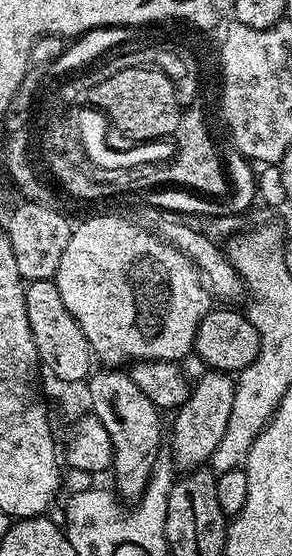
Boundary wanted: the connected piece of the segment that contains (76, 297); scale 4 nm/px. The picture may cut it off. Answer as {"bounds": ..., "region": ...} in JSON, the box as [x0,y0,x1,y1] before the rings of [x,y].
{"bounds":[54,215,214,365],"region":[[[96,215],[93,219],[88,219],[85,223],[76,223],[72,229],[70,241],[66,241],[66,250],[62,252],[62,261],[58,261],[58,269],[54,276],[58,285],[58,293],[62,293],[62,305],[70,309],[74,321],[86,333],[86,341],[90,341],[93,356],[100,359],[104,365],[124,365],[129,361],[139,361],[142,359],[167,359],[169,361],[180,361],[183,355],[191,356],[196,346],[196,334],[198,325],[206,313],[213,310],[214,299],[210,294],[205,280],[196,269],[195,263],[191,263],[176,247],[172,247],[165,239],[159,239],[152,231],[140,226],[135,218],[123,219],[120,215]]]}

